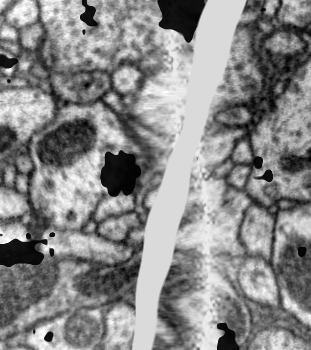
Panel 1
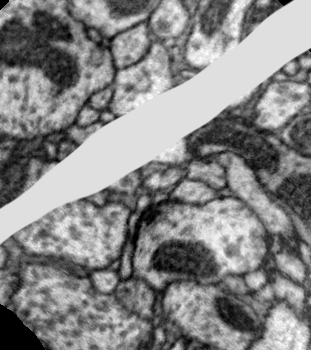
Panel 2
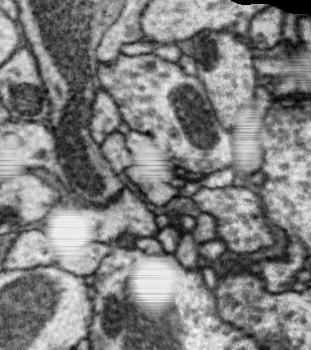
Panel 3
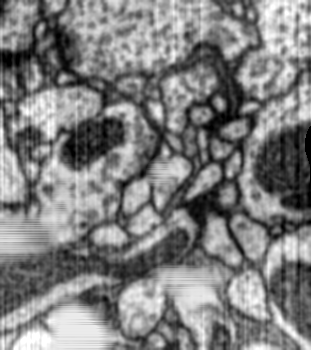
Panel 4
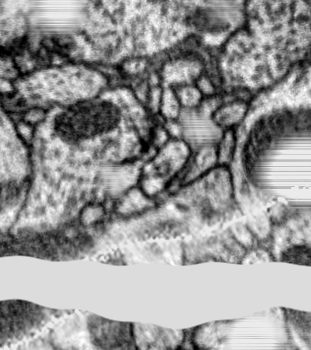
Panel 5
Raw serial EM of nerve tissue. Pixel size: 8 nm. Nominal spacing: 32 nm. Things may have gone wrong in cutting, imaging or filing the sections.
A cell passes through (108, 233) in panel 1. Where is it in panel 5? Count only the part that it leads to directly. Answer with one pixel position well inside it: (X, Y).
(134, 201)

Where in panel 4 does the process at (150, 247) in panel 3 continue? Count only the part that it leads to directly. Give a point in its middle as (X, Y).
(231, 168)

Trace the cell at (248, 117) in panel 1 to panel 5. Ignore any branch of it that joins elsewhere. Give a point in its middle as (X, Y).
(189, 98)

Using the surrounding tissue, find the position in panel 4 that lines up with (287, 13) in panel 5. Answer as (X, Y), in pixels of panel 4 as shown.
(293, 23)

